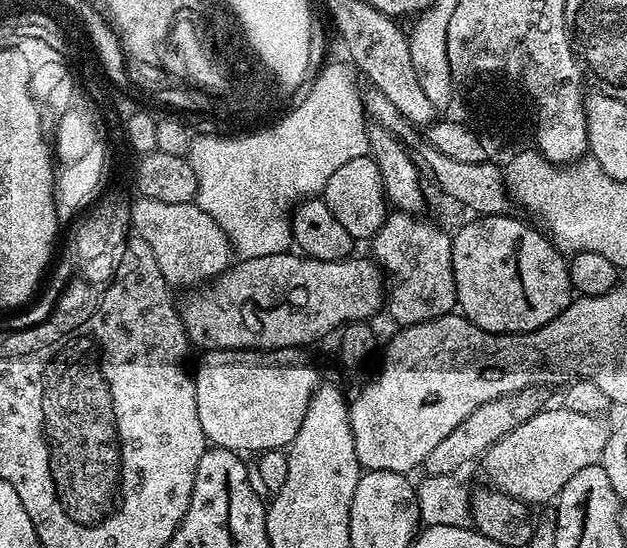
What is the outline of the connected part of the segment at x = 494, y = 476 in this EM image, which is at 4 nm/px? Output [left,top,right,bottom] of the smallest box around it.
[479,408,611,504]

